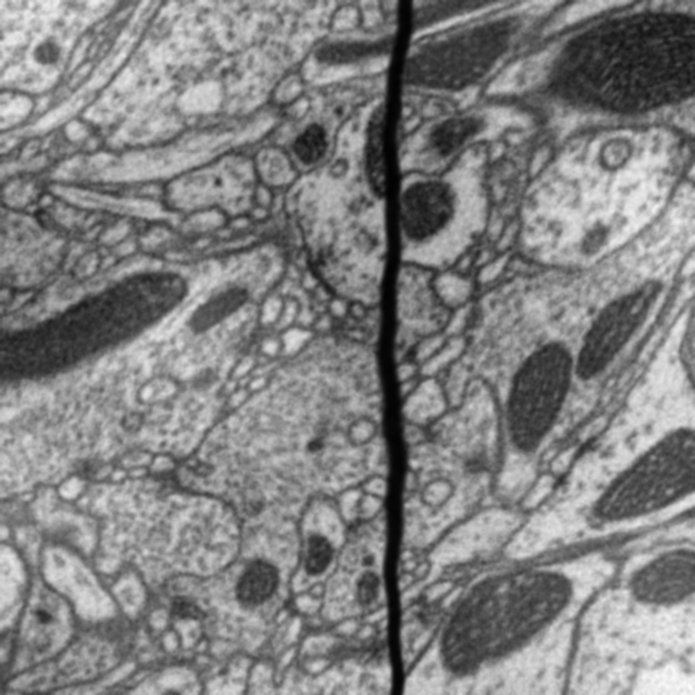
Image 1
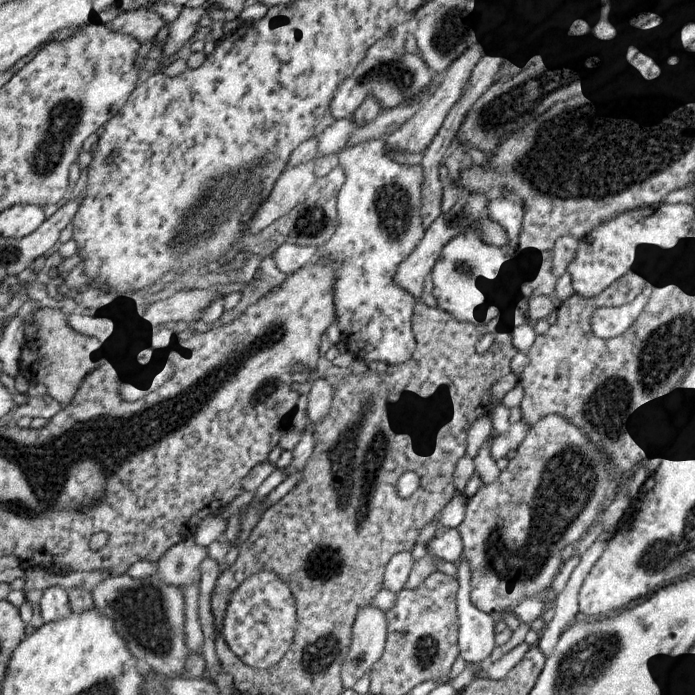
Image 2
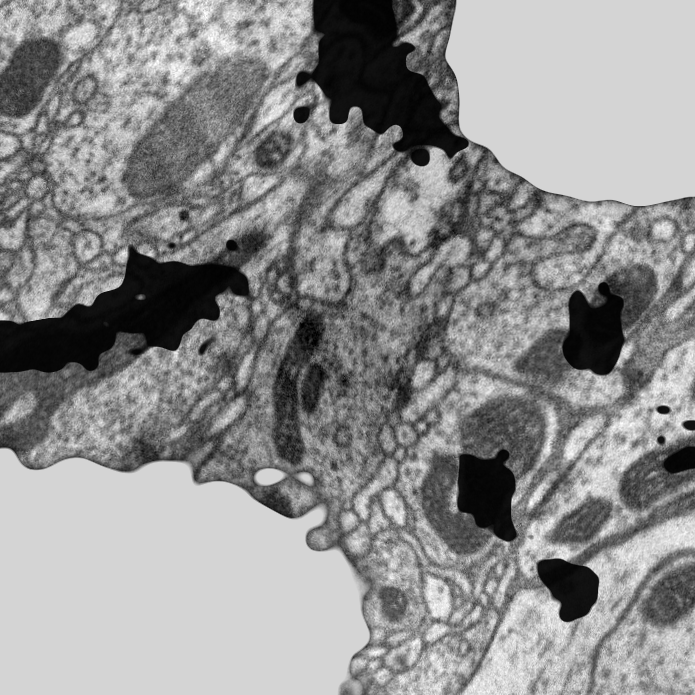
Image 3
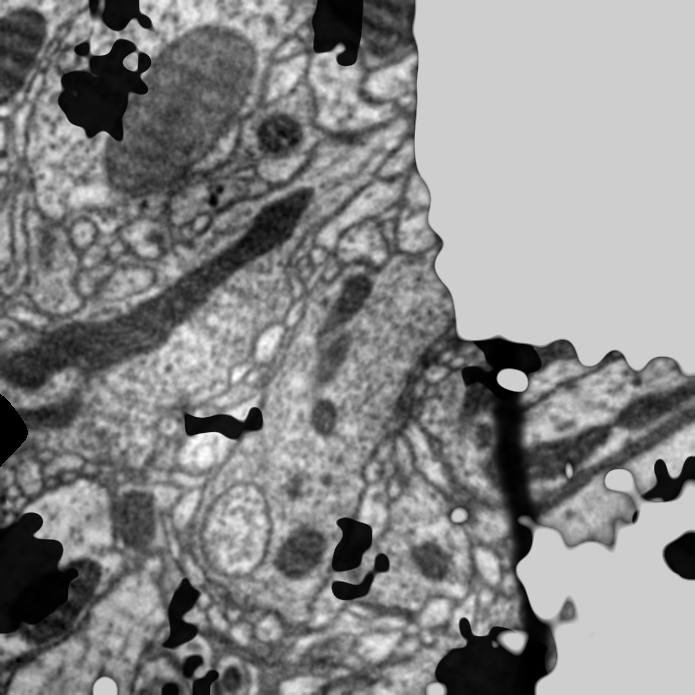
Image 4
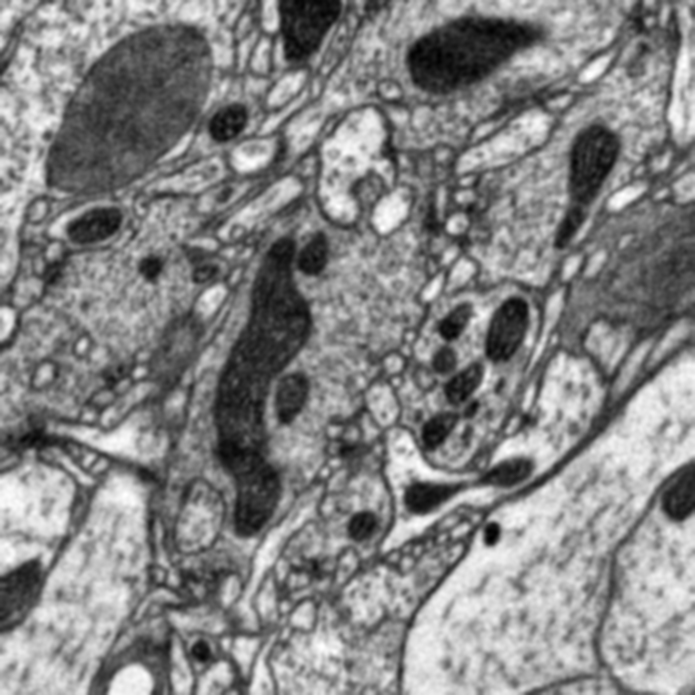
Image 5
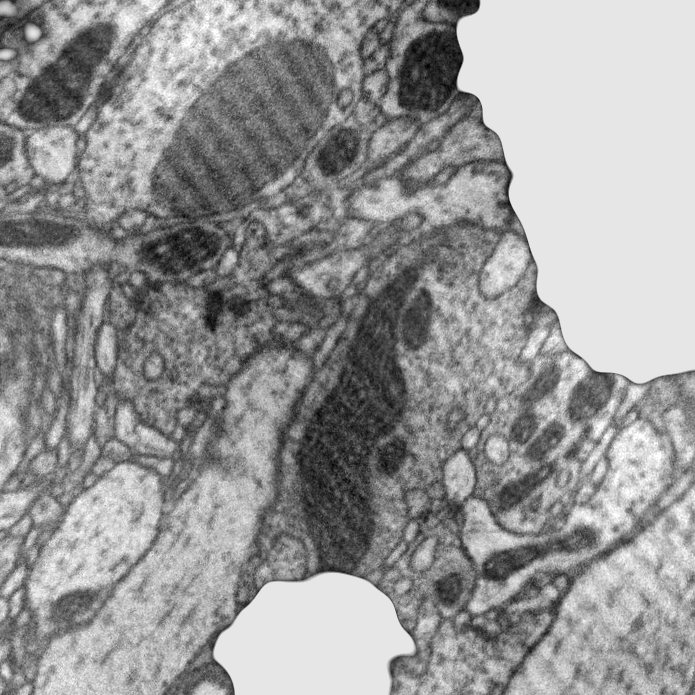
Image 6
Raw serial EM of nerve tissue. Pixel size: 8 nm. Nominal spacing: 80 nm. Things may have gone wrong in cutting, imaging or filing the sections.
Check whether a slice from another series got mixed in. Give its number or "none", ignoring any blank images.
none

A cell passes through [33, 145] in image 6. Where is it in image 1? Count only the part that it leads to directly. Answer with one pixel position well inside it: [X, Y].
[8, 109]

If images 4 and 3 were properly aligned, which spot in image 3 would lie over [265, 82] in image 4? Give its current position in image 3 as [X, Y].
[278, 95]

